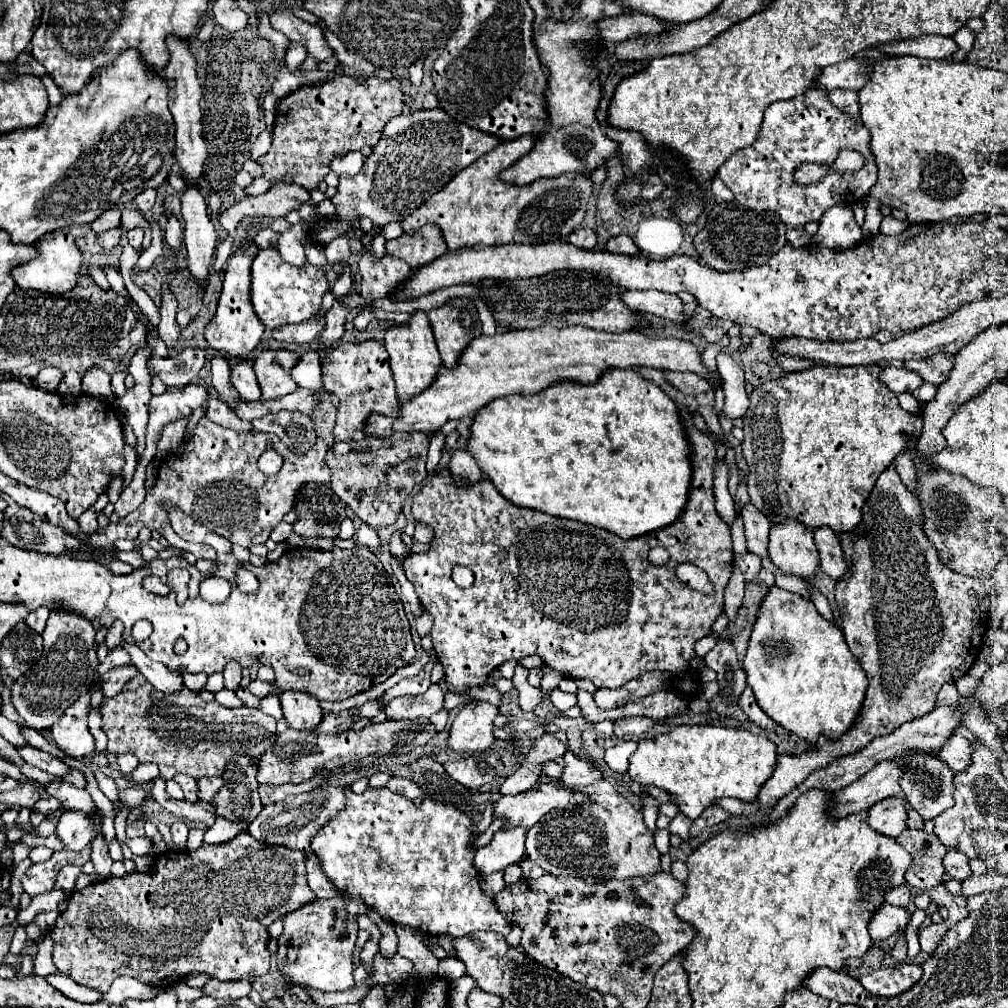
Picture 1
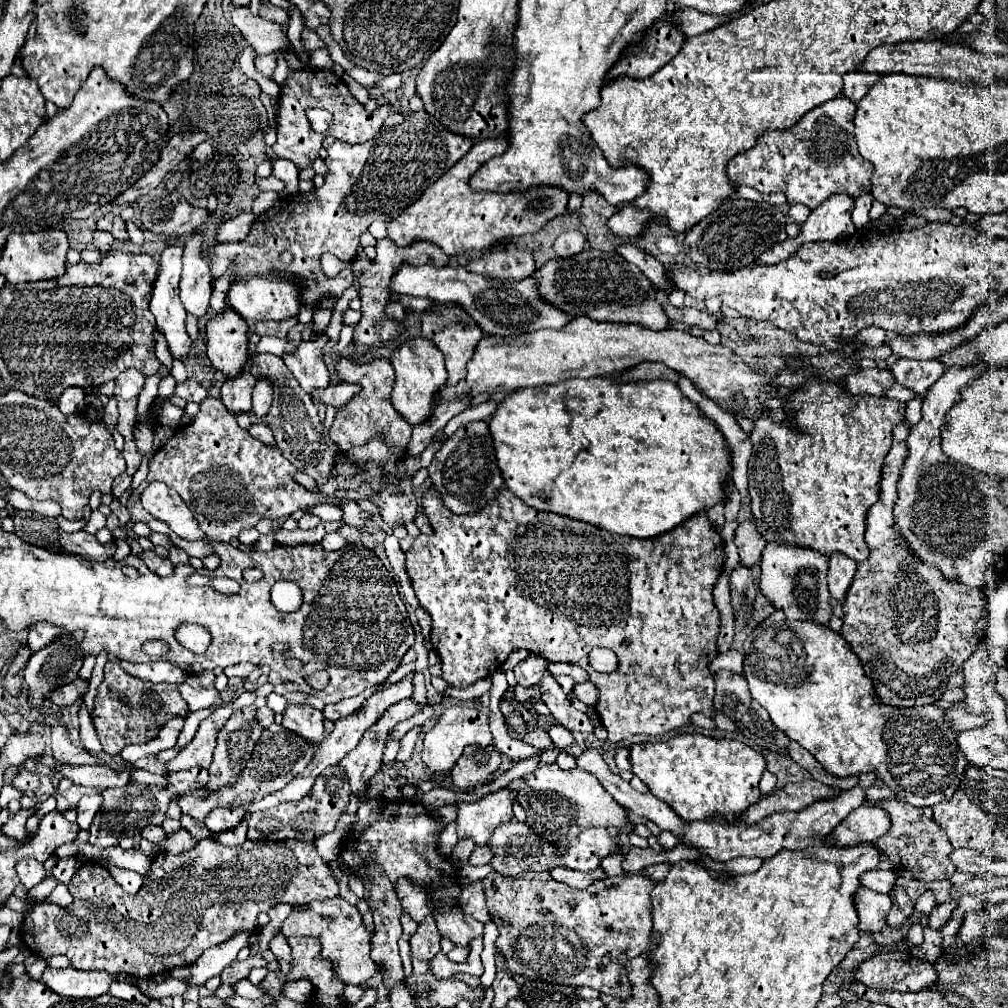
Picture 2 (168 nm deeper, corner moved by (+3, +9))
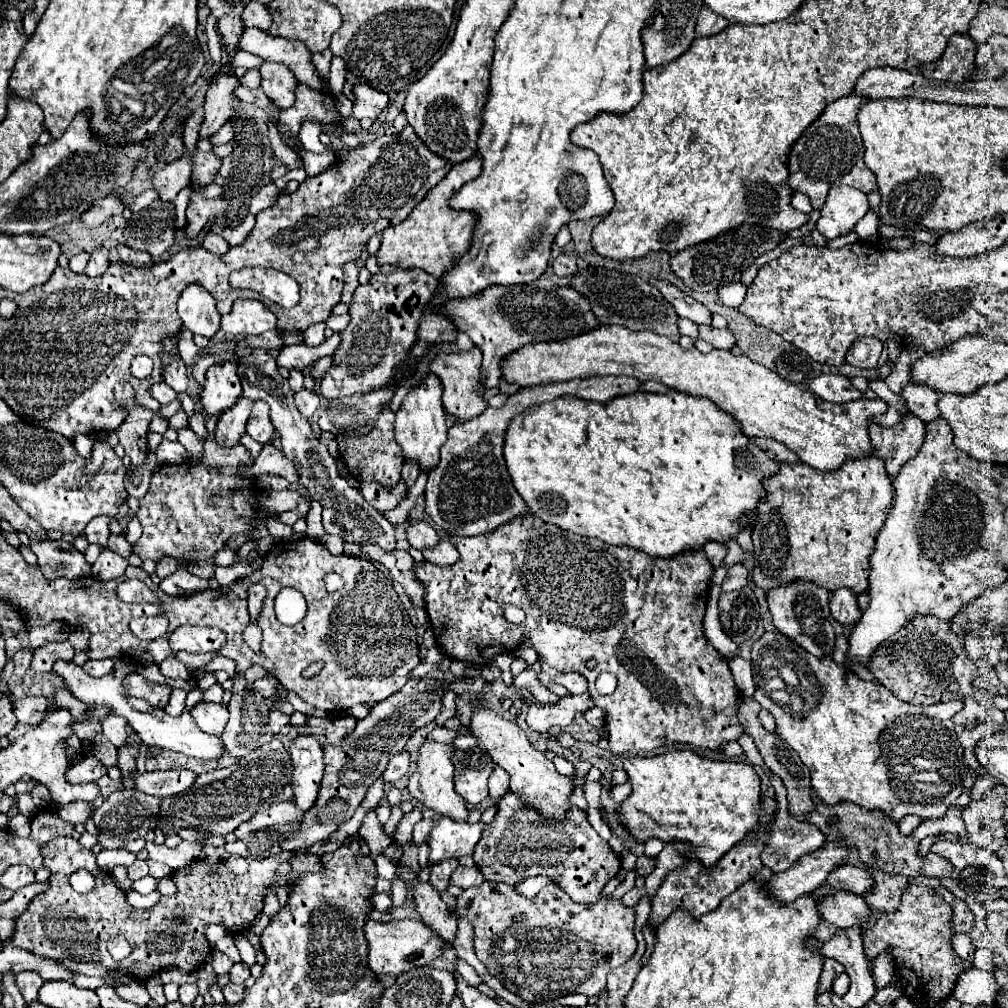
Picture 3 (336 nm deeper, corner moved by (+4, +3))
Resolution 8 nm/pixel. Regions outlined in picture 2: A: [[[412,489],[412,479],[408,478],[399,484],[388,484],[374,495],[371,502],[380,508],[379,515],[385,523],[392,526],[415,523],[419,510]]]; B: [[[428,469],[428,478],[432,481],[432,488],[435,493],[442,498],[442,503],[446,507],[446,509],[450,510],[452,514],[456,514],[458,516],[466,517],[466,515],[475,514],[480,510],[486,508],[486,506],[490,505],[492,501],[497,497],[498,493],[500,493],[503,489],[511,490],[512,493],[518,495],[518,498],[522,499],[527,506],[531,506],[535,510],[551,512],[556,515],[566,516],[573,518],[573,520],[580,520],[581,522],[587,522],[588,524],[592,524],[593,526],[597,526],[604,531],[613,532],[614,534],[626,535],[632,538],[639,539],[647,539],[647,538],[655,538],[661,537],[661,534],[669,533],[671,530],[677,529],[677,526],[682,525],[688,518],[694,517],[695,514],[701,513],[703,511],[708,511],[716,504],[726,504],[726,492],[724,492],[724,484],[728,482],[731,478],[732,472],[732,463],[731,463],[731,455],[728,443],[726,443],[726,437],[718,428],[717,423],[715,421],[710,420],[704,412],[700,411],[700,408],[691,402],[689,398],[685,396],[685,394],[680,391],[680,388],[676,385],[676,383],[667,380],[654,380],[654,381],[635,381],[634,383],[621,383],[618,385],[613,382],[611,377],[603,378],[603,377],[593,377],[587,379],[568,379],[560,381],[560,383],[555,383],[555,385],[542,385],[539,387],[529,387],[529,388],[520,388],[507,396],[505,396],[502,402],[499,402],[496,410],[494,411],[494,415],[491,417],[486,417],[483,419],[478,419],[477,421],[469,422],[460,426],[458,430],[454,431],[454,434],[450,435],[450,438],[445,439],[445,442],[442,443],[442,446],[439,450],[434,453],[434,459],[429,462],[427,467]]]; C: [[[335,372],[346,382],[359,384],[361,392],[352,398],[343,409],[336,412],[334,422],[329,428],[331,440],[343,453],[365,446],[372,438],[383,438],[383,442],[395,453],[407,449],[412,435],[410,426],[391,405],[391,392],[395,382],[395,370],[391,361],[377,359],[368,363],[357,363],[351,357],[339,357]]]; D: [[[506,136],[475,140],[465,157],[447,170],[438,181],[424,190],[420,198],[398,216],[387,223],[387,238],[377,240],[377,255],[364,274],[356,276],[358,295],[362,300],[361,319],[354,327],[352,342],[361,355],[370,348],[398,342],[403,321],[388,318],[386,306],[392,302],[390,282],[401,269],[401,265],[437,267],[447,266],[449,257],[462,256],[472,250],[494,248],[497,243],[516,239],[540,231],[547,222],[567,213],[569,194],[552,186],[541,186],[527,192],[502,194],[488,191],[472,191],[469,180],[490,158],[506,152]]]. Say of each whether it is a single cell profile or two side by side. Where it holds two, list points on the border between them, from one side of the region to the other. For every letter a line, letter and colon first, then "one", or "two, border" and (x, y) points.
A: one
B: two, border (489, 417), (488, 428), (493, 442), (496, 463), (507, 488)
C: one
D: two, border (387, 237), (400, 247), (414, 241), (427, 241), (436, 245), (448, 257)

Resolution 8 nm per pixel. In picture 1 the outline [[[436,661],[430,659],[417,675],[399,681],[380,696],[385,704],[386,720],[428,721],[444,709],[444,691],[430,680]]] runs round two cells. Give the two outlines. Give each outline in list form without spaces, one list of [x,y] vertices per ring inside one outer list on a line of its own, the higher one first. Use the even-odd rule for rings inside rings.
[[[436,658],[430,659],[430,661],[413,677],[407,677],[396,683],[394,687],[390,687],[388,691],[383,693],[383,696],[380,696],[380,700],[384,704],[389,704],[392,702],[392,699],[399,696],[406,695],[422,695],[428,691],[431,686],[431,670],[436,665]]]
[[[431,684],[422,695],[406,695],[392,699],[385,705],[386,720],[428,721],[434,713],[444,709],[444,691],[438,684]]]

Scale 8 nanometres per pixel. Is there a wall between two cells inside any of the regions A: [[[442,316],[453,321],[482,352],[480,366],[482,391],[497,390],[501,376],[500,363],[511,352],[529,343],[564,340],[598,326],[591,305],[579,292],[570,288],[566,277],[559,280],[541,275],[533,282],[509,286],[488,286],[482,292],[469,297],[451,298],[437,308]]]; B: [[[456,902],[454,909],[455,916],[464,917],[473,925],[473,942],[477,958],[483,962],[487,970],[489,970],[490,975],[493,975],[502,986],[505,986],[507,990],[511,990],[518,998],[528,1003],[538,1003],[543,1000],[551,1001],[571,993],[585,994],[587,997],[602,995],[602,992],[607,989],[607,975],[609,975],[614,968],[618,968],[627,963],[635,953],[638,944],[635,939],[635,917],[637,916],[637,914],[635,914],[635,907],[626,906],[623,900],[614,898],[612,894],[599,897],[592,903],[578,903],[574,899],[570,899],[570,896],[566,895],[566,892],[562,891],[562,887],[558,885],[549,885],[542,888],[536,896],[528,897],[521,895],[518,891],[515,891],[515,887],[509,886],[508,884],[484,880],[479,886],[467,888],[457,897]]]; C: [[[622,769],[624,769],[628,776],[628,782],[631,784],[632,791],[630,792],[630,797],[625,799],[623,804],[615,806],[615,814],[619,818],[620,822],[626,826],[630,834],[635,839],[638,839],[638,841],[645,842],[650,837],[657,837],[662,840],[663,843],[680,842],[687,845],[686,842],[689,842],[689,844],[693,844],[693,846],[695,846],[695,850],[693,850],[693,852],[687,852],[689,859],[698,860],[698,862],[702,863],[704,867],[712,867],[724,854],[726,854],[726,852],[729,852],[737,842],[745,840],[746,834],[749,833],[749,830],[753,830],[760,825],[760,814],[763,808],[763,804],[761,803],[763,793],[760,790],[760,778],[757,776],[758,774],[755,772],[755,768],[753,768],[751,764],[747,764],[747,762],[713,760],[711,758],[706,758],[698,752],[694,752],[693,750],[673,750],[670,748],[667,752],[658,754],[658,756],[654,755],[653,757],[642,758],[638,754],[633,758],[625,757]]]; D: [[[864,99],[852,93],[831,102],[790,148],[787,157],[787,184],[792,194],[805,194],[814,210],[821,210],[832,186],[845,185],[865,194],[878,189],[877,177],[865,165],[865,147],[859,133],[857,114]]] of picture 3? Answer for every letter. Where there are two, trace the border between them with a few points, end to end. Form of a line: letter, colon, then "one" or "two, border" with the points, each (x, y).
A: one
B: one
C: one
D: one

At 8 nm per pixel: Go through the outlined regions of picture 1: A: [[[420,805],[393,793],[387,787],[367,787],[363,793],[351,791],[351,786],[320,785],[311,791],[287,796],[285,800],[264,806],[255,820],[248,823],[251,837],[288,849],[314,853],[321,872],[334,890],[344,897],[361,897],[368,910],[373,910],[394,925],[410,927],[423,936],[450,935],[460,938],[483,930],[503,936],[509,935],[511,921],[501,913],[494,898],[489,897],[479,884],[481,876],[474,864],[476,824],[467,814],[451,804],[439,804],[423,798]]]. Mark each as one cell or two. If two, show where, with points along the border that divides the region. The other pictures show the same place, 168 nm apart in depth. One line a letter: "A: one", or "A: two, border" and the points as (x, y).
A: two, border (342, 787), (345, 797), (344, 806), (312, 837), (309, 844), (312, 851)

